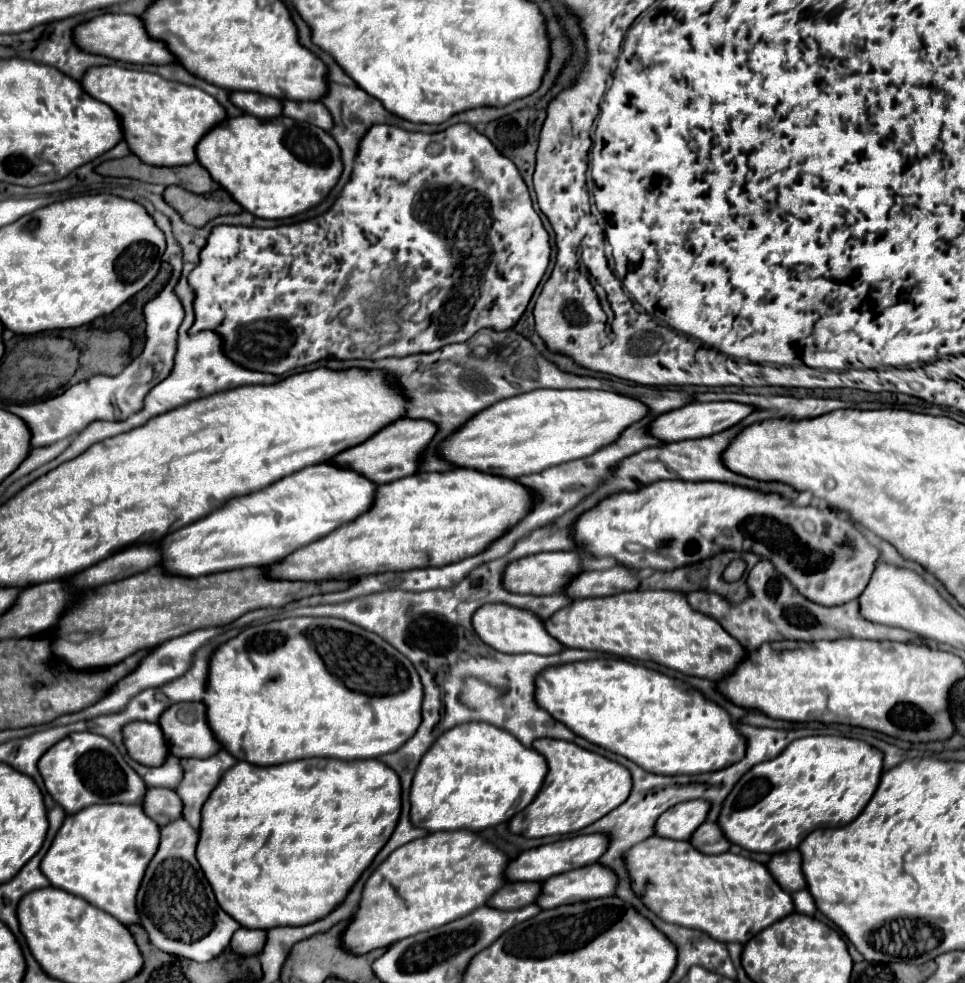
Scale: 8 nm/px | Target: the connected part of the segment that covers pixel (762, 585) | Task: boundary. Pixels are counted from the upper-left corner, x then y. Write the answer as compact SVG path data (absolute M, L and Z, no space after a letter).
M760 560L752 570L750 570L750 596L732 606L728 604L722 596L712 594L712 592L690 592L688 594L688 604L696 610L702 612L714 620L720 622L720 626L736 638L744 650L752 652L764 642L776 642L776 640L838 640L838 638L864 638L864 640L892 640L892 642L914 642L918 636L912 632L904 632L900 628L892 626L880 626L864 620L858 612L858 604L848 602L836 608L824 608L820 604L812 604L810 600L804 600L788 584L788 580L776 572L776 568L768 560Z

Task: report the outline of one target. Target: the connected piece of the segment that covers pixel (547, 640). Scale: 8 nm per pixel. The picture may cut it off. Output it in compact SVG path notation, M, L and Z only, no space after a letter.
M484 604L484 606L480 606L472 616L472 628L484 644L488 644L494 650L500 650L504 654L524 654L524 652L556 654L564 648L562 644L556 644L556 640L552 640L552 636L548 636L548 632L544 632L542 620L538 616L534 616L528 610L512 608L508 604Z

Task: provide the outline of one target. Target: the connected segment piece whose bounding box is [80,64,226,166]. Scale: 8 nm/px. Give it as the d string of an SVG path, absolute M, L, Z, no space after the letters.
M114 64L92 66L84 72L80 84L84 92L108 104L118 114L130 152L152 166L192 164L200 138L226 118L226 110L204 90L170 82L152 72L128 70Z

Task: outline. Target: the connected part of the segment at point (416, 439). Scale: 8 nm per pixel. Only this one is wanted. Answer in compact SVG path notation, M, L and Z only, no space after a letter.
M396 420L384 428L380 428L376 434L372 434L362 444L356 444L348 448L346 452L338 452L330 464L344 466L354 470L360 476L368 476L374 484L386 484L394 482L404 476L412 476L418 470L418 456L428 446L432 436L436 434L434 424L424 424L424 420Z

